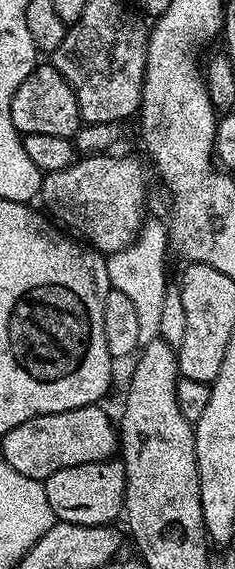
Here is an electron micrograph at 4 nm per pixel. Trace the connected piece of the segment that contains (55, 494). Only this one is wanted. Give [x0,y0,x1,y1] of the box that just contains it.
[43,459,125,525]

